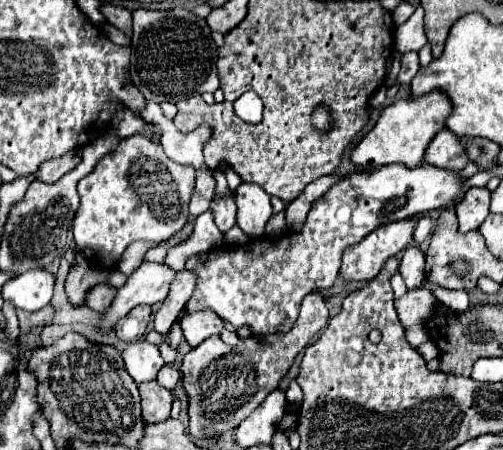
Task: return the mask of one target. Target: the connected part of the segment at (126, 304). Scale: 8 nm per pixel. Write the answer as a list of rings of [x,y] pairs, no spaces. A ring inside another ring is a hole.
[[[144,261],[128,277],[128,283],[118,289],[112,307],[104,313],[106,321],[102,321],[98,325],[98,329],[100,331],[114,329],[116,321],[120,317],[128,315],[128,311],[136,305],[142,305],[142,303],[154,305],[154,303],[164,301],[168,291],[170,291],[170,283],[174,281],[174,277],[176,277],[176,271],[172,267],[168,267],[166,263]]]

